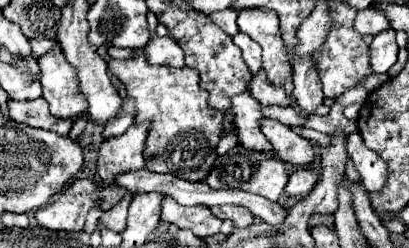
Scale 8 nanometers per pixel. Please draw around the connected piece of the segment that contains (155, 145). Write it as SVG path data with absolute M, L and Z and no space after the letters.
M137 52L131 60L109 60L109 70L127 88L127 94L137 102L135 122L151 120L149 138L145 144L145 168L153 172L175 174L183 180L199 182L211 172L217 160L217 142L223 134L223 112L207 104L207 90L199 84L199 74L193 68L151 66Z

